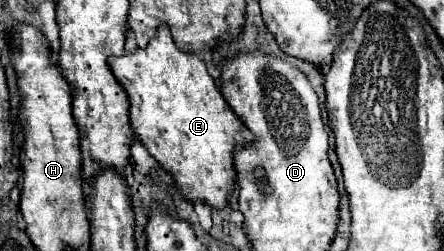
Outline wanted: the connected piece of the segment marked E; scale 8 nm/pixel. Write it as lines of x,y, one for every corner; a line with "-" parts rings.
159,24
157,34
145,48
135,52
125,52
123,56
111,56
107,60
111,72
123,86
129,98
129,120
133,132
147,146
149,154
175,178
181,192
191,202
205,202
213,208
223,208
227,204
229,188
235,180
233,168
233,148
245,144
251,136
249,128
235,116
235,112
225,102
221,90
215,86
215,80
207,72
205,62
195,52
185,52
177,48
169,34
167,24

